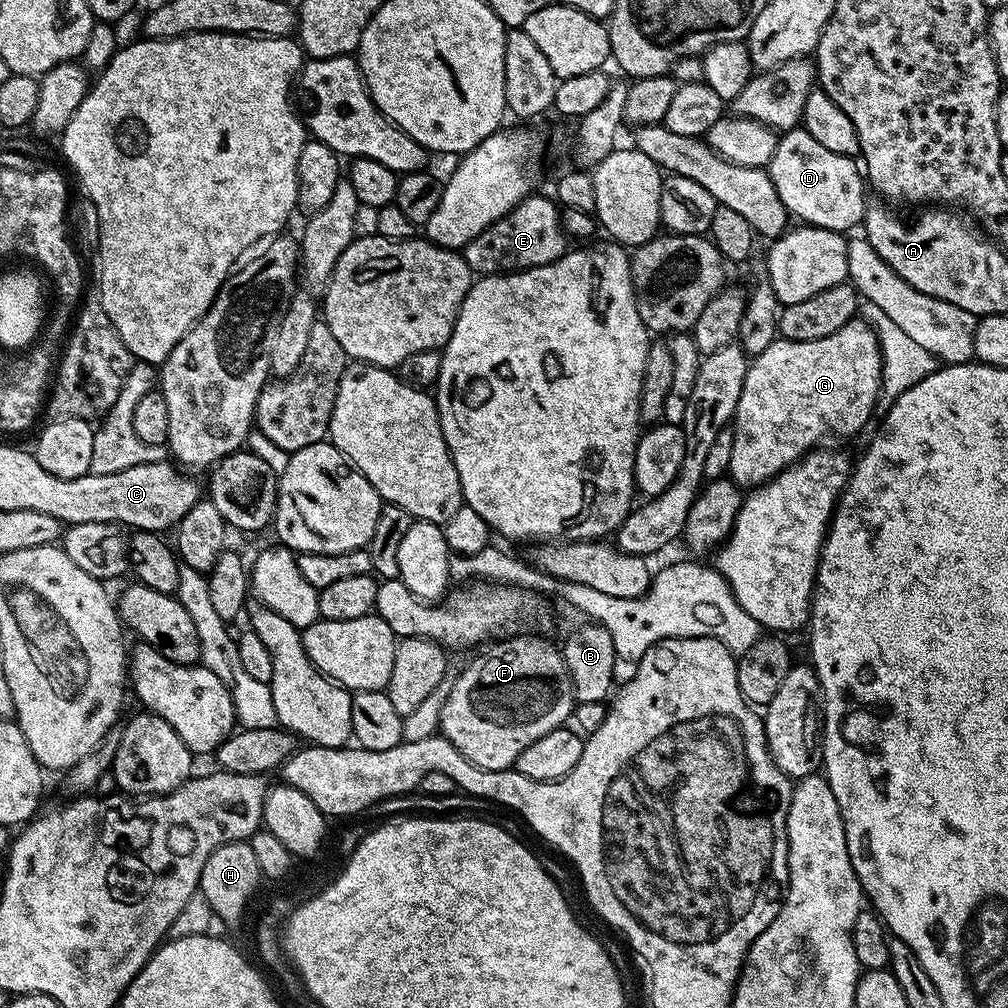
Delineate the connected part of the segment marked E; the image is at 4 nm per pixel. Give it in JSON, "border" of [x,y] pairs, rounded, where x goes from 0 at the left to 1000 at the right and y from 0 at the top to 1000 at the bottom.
{"border":[[[529,192],[522,195],[510,208],[506,208],[494,220],[487,222],[474,236],[470,236],[461,246],[458,253],[464,261],[465,268],[473,275],[495,274],[506,270],[521,270],[524,266],[537,266],[558,257],[565,246],[565,235],[558,221],[558,210],[551,197]]]}

